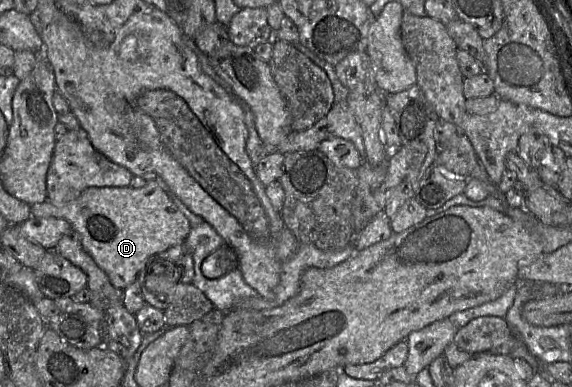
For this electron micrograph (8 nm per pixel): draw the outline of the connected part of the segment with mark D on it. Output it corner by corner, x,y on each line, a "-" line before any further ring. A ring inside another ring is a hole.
153,180
141,188
134,188
130,185
126,187
89,187
75,200
64,205
54,205
45,201
31,205
30,211
31,215
37,218
63,218
67,220
73,230
80,234
86,252
106,272
111,283
124,291
138,280
138,275
148,260
158,257
157,254
172,246
183,244
192,228
188,218
157,180

